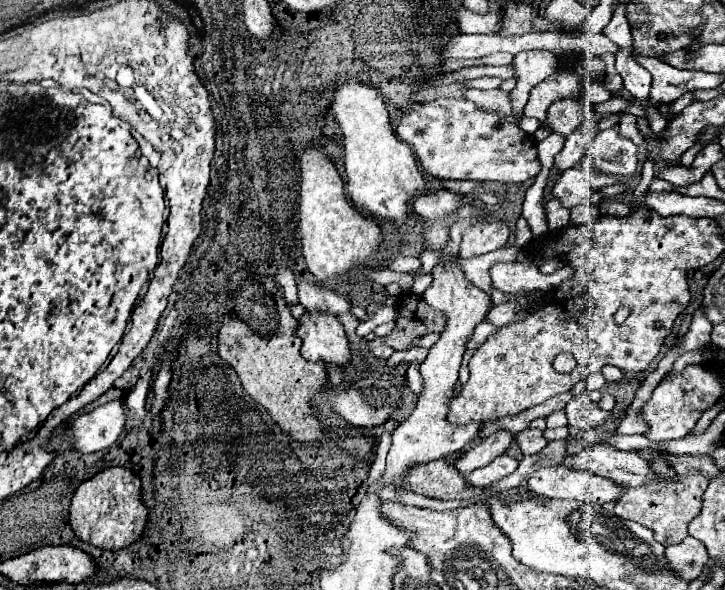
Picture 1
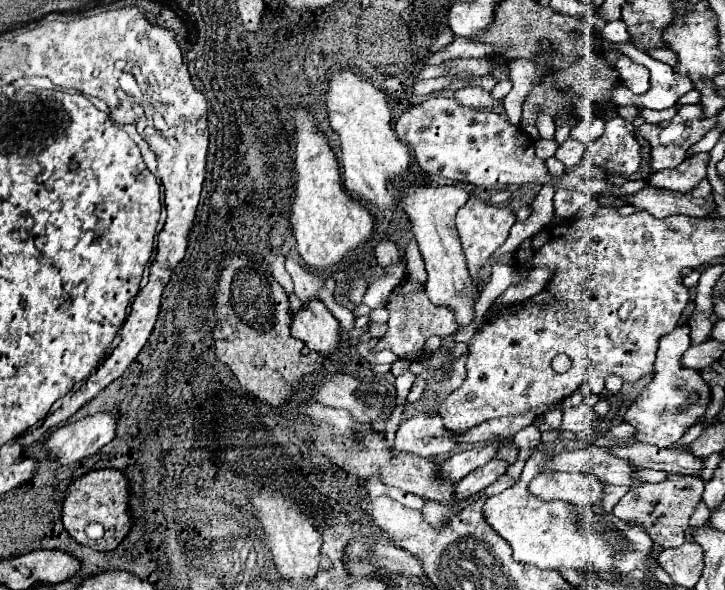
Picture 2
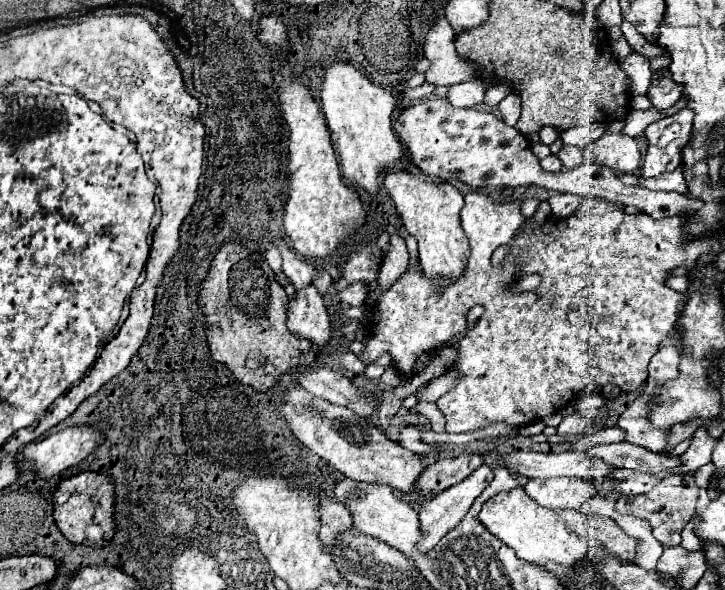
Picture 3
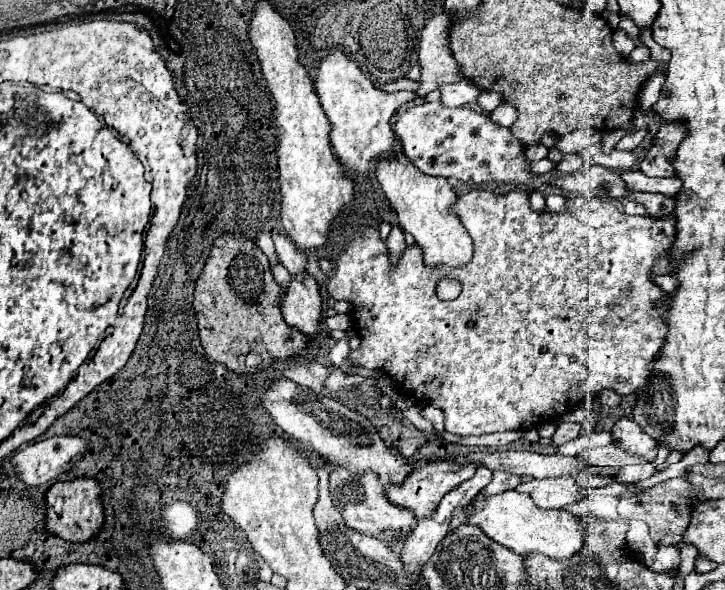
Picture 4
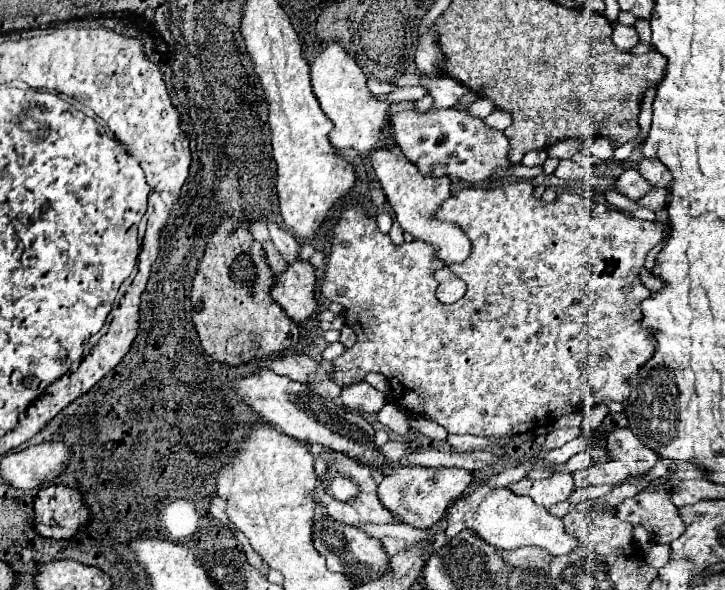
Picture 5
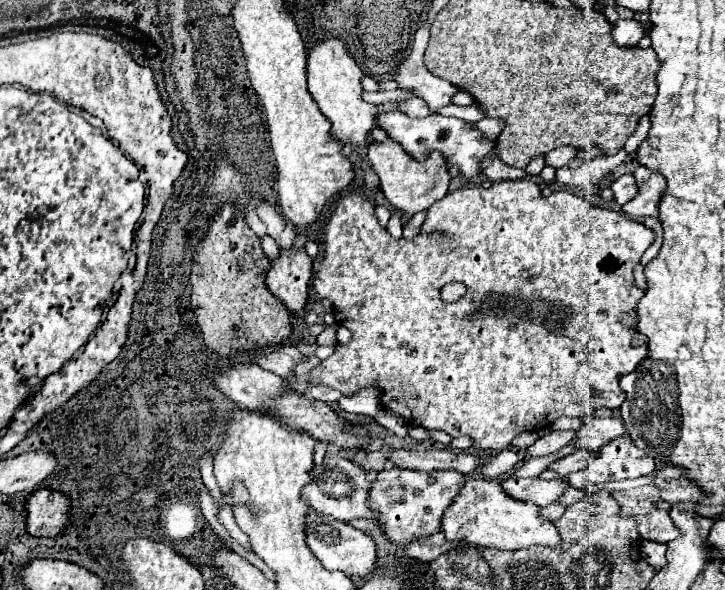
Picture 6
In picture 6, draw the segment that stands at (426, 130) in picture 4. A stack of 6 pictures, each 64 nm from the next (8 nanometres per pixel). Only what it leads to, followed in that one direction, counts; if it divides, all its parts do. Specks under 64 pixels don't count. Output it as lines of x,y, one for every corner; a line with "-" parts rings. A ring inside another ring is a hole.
380,112
376,114
376,128
382,128
390,138
400,142
416,160
424,160
430,150
440,150
446,164
462,172
466,178
474,178
482,172
478,162
484,156
496,156
496,142
486,142
478,130
472,130
468,122
458,118
446,118
440,114
430,114
428,118
410,118
402,112

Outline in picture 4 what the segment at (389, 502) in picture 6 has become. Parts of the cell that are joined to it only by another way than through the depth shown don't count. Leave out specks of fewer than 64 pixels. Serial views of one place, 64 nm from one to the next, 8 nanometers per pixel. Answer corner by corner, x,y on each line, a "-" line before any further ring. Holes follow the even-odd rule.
436,462
436,464
416,464
410,474
404,478
402,484
388,484
384,486
384,492
388,496
388,502
400,508
408,508
414,512
416,518
428,518
440,504
442,496
456,486
460,486
464,480
470,480
474,476
478,466
458,466
458,464
448,464
448,462

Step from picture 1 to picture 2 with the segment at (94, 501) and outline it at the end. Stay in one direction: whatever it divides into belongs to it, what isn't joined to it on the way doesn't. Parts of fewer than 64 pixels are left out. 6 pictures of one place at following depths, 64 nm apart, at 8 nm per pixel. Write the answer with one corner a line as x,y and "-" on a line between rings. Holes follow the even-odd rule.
92,470
68,486
66,496
62,500
62,524
64,524
64,530
78,544
90,546
90,548
102,550
102,552
114,550
124,540
124,536
130,532
132,522
134,520
128,512
128,482
120,470
-
90,522
98,522
104,526
106,532
102,538
90,540
84,534
84,528

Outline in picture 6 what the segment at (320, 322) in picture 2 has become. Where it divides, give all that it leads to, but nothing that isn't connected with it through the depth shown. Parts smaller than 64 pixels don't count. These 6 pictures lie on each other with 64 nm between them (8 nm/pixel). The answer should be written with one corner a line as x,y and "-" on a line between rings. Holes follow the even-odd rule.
288,248
280,250
278,258
270,262
266,284
274,296
286,304
286,308
296,314
306,308
308,282
312,278
312,258
306,250

